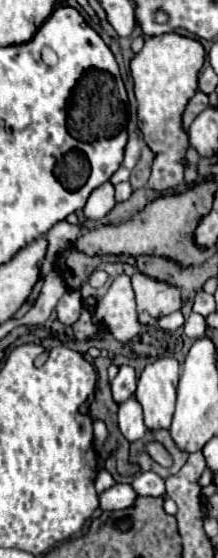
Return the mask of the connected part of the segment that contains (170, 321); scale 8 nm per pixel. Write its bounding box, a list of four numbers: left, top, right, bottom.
[157,311,183,331]

